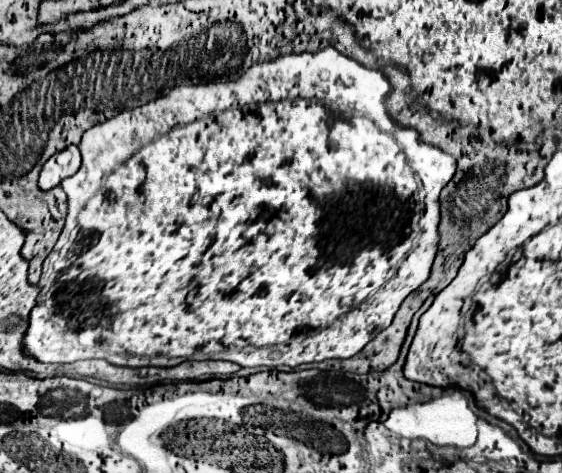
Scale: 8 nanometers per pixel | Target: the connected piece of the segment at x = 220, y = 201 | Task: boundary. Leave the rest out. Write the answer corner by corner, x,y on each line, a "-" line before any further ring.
326,47
316,55
292,53
278,57
270,63
254,65
238,81
174,87
168,95
160,99
154,99
132,111
122,111
116,117
88,129
78,145
82,151
82,167
72,177
62,181
62,187
68,195
68,217
64,231
70,233
74,227
76,229
70,233
68,243
60,249
58,259
52,265
50,281
40,283
42,291
38,295
38,305
30,313
30,325
24,337
24,351
42,363
72,363
76,359
108,359
114,365
128,365
128,367
172,367
178,365
180,361
218,359
238,363
242,367
258,367
258,365
296,367
300,363
324,361
334,357
346,359
356,355
372,337
376,337
378,331
382,331
392,323
394,313
400,307
398,301
402,303
430,275
430,267
438,245
438,221
440,221
438,195
440,189
452,179
456,171
454,157
446,155
444,151
428,143
422,143
414,129
402,129
388,117
382,103
388,91
390,91
390,83
382,75
382,71
368,69
358,61
342,55
334,47

